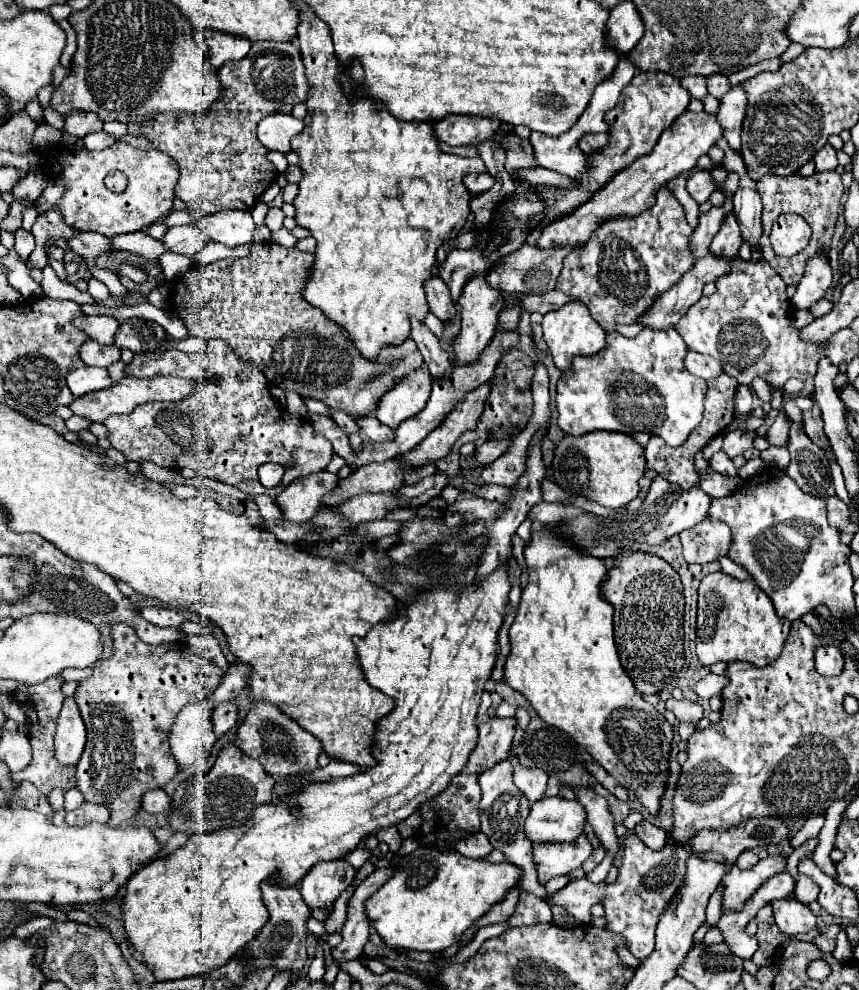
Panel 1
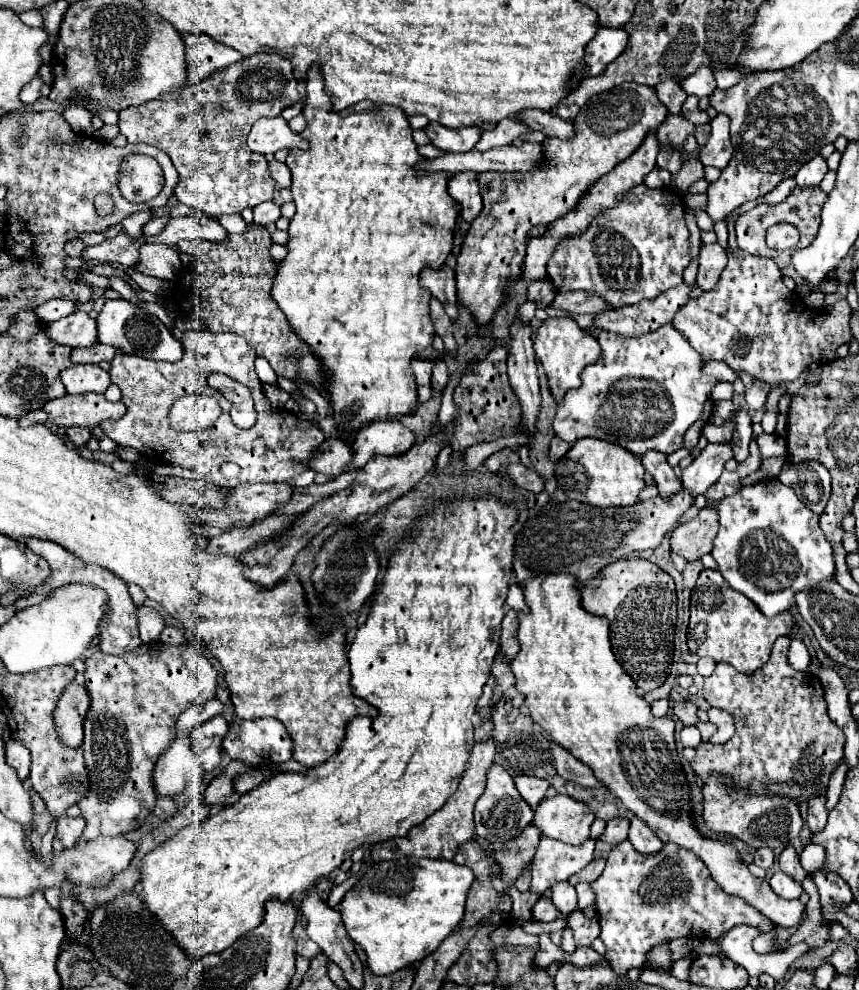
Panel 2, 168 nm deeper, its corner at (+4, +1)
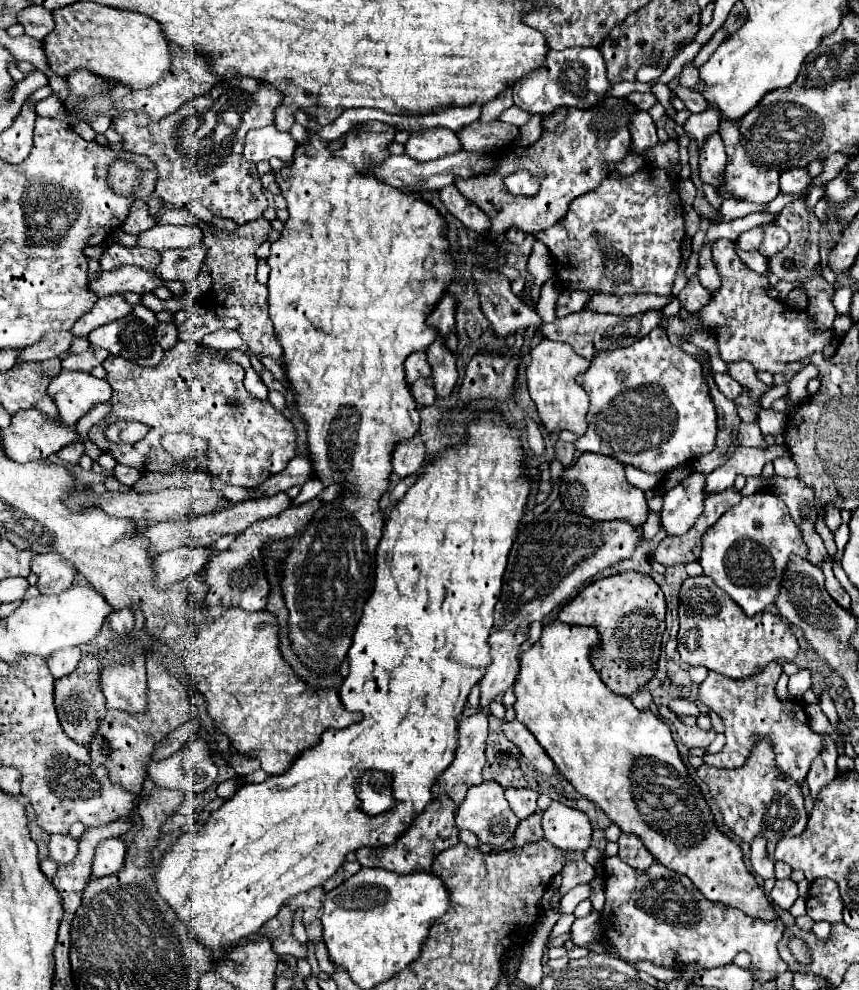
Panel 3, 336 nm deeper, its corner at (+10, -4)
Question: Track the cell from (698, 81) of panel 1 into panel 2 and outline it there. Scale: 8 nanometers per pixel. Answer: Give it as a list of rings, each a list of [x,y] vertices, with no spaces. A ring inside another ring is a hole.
[[[673,80],[671,82],[659,82],[659,84],[655,84],[655,94],[667,106],[667,110],[671,114],[679,114],[681,106],[683,106],[683,102],[687,98],[685,90],[677,82],[673,82]]]

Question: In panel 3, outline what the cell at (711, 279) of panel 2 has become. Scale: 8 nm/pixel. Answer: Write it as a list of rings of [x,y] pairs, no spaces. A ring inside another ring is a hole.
[[[695,273],[695,275],[689,279],[687,287],[685,287],[677,297],[679,297],[679,301],[681,301],[681,307],[685,307],[687,311],[695,313],[695,311],[699,311],[705,303],[709,303],[711,291],[701,285],[699,275]]]

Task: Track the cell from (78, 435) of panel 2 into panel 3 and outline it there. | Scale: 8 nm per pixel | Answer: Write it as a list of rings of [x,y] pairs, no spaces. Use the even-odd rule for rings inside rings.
[[[75,441],[75,443],[67,445],[67,447],[63,447],[61,453],[57,453],[57,455],[59,455],[63,461],[67,461],[67,463],[77,463],[79,457],[83,455],[83,443],[81,443],[81,441]]]

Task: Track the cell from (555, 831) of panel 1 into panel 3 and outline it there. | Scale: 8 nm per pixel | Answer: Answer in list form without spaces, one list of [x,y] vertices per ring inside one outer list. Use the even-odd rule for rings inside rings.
[[[553,801],[543,811],[545,839],[563,851],[587,851],[591,845],[591,821],[583,811]]]

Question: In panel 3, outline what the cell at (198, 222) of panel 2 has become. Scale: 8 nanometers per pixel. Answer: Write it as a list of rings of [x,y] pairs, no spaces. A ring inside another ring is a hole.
[[[155,225],[139,233],[139,245],[157,251],[165,249],[187,249],[203,241],[203,231],[197,225]]]

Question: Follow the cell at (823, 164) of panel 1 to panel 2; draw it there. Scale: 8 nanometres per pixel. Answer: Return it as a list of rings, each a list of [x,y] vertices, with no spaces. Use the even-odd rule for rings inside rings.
[[[815,156],[811,162],[803,164],[793,178],[795,178],[795,182],[797,182],[799,188],[817,186],[817,184],[823,180],[823,176],[827,174],[827,170],[829,170],[829,168],[827,168],[825,158],[823,158],[823,156]]]

